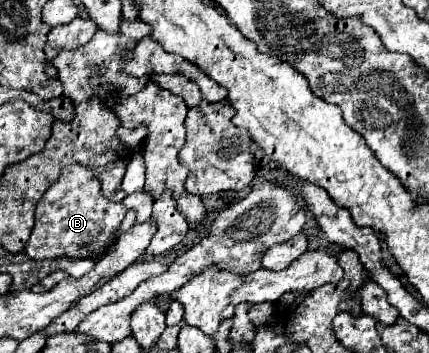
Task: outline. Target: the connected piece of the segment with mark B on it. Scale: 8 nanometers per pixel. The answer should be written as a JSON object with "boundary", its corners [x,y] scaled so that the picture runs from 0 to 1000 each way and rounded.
{"boundary":[[[159,467],[84,581],[84,632],[56,711],[70,734],[121,734],[135,722],[233,734],[266,683],[266,654],[289,609],[284,575],[261,575],[233,547],[233,518],[210,479]]]}

